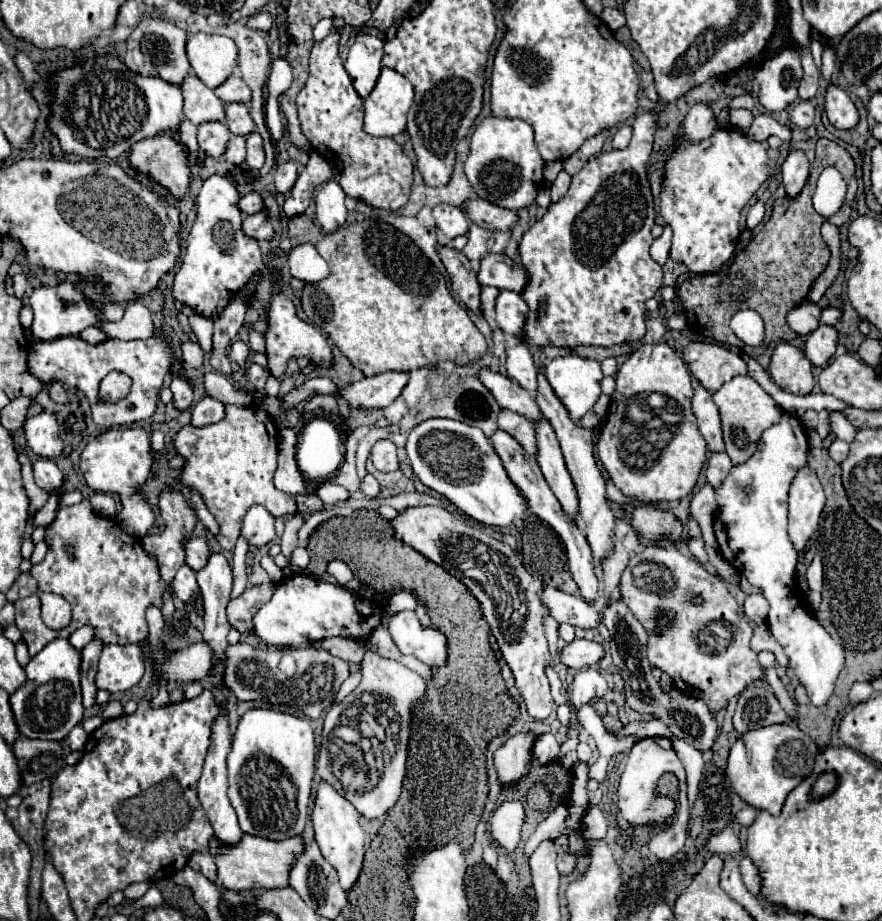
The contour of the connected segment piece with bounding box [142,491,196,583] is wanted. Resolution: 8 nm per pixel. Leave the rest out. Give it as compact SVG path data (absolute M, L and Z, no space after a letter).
M164 491L160 495L160 515L164 519L166 529L160 535L146 535L146 537L142 537L142 545L144 545L146 553L152 553L152 557L156 557L158 567L160 567L160 577L170 583L172 577L176 575L176 571L184 565L184 559L186 559L184 545L194 537L196 517L194 517L192 509L186 505L184 497L178 491Z

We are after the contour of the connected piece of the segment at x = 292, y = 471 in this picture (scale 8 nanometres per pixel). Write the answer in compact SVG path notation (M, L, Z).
M280 429L280 445L278 445L280 453L278 453L278 471L274 475L274 485L276 489L286 491L290 495L300 495L306 493L306 487L294 459L294 447L296 447L296 431Z

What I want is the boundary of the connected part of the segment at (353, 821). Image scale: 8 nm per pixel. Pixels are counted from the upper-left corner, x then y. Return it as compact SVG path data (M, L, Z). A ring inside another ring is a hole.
M322 781L318 787L314 811L312 811L312 823L314 823L314 831L316 831L316 843L318 843L324 859L338 871L342 889L350 891L360 875L362 861L364 861L366 835L360 827L360 813L356 811L356 807L350 801L346 801L340 793L336 793L332 785Z

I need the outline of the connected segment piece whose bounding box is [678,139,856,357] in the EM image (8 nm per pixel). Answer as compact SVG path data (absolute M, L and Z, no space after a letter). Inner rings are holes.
M818 139L816 143L816 159L814 167L810 171L810 177L804 185L804 189L796 197L780 197L774 201L774 211L762 231L752 237L752 241L746 245L746 249L734 259L734 263L728 267L728 271L718 271L710 275L700 275L694 279L684 281L678 287L678 297L684 305L684 313L688 317L690 329L696 333L710 337L722 345L734 345L738 349L744 349L744 343L734 337L734 331L730 329L730 319L740 309L754 309L762 315L766 325L766 339L760 347L746 347L746 353L752 357L762 355L772 341L790 341L798 335L788 327L786 315L792 307L798 307L812 287L812 283L818 279L818 275L826 269L830 259L830 249L820 237L820 225L822 217L812 207L812 195L816 189L816 179L824 167L836 167L842 177L846 179L848 193L844 199L842 209L836 213L834 221L838 225L846 223L850 217L850 205L856 197L856 165L850 153L830 139Z

